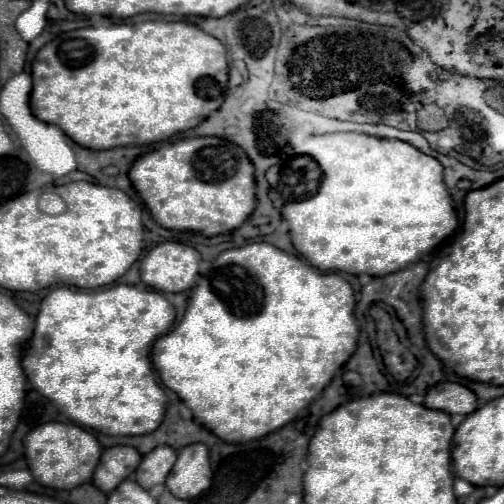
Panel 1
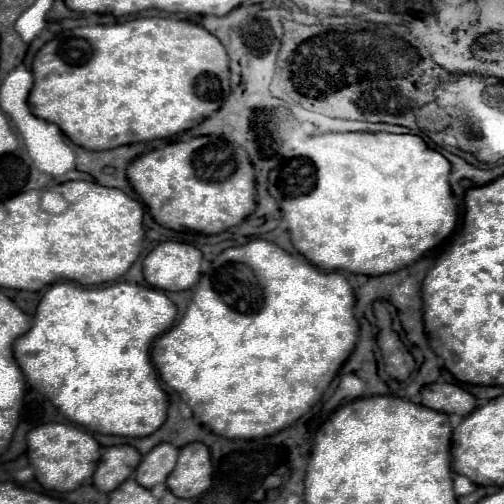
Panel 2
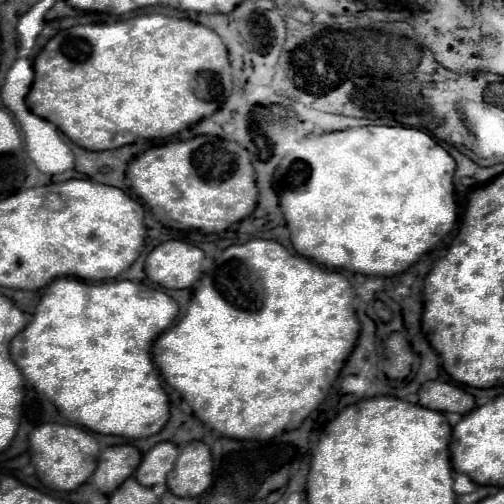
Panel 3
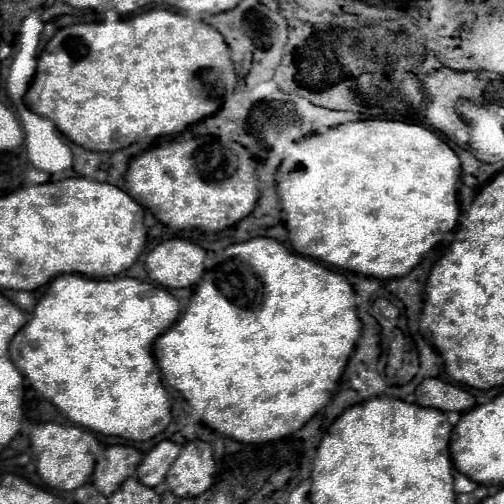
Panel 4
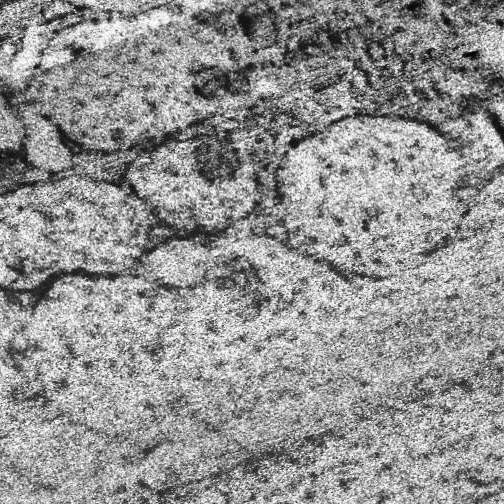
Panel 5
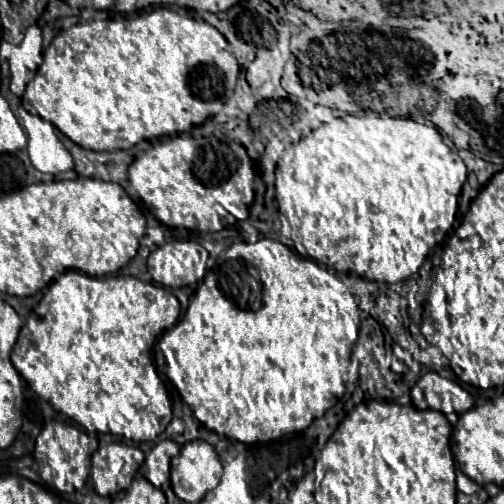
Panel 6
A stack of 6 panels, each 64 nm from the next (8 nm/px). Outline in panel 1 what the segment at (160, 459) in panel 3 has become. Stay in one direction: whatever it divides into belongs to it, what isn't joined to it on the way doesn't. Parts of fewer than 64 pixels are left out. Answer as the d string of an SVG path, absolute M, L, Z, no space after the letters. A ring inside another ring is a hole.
M158 446L142 458L140 466L136 468L134 480L144 490L150 490L156 484L164 484L174 462L176 462L176 450L170 446Z

